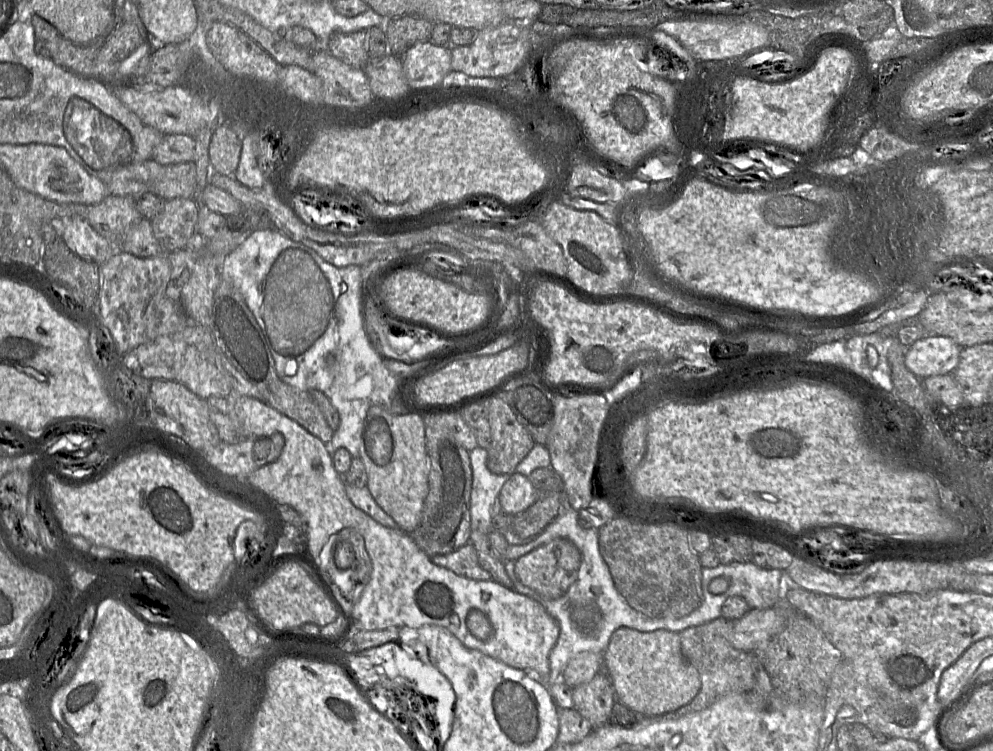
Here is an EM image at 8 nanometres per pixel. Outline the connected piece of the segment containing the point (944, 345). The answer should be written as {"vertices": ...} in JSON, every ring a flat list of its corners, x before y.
{"vertices":[[927,335,906,349,905,366,919,378,945,375,956,369,961,350,949,337]]}

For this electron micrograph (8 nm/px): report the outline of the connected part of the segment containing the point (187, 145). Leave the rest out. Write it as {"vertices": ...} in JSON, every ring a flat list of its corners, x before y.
{"vertices":[[166,134,154,149,151,159,162,166,190,162,193,160,194,149,194,137]]}

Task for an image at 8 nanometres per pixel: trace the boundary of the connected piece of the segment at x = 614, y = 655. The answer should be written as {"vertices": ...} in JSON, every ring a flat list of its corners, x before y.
{"vertices":[[627,627,616,629,603,652,603,671,614,687,616,701,623,703,638,716,654,717,658,714,674,711,691,702,701,688,701,679,697,669,692,666,681,652,679,633,666,630,639,632]]}

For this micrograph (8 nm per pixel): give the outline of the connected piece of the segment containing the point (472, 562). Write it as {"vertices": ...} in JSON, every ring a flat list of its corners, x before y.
{"vertices":[[470,539,468,543,452,553,432,556,431,561,463,577,481,581,492,579,489,572,480,566,477,551]]}

